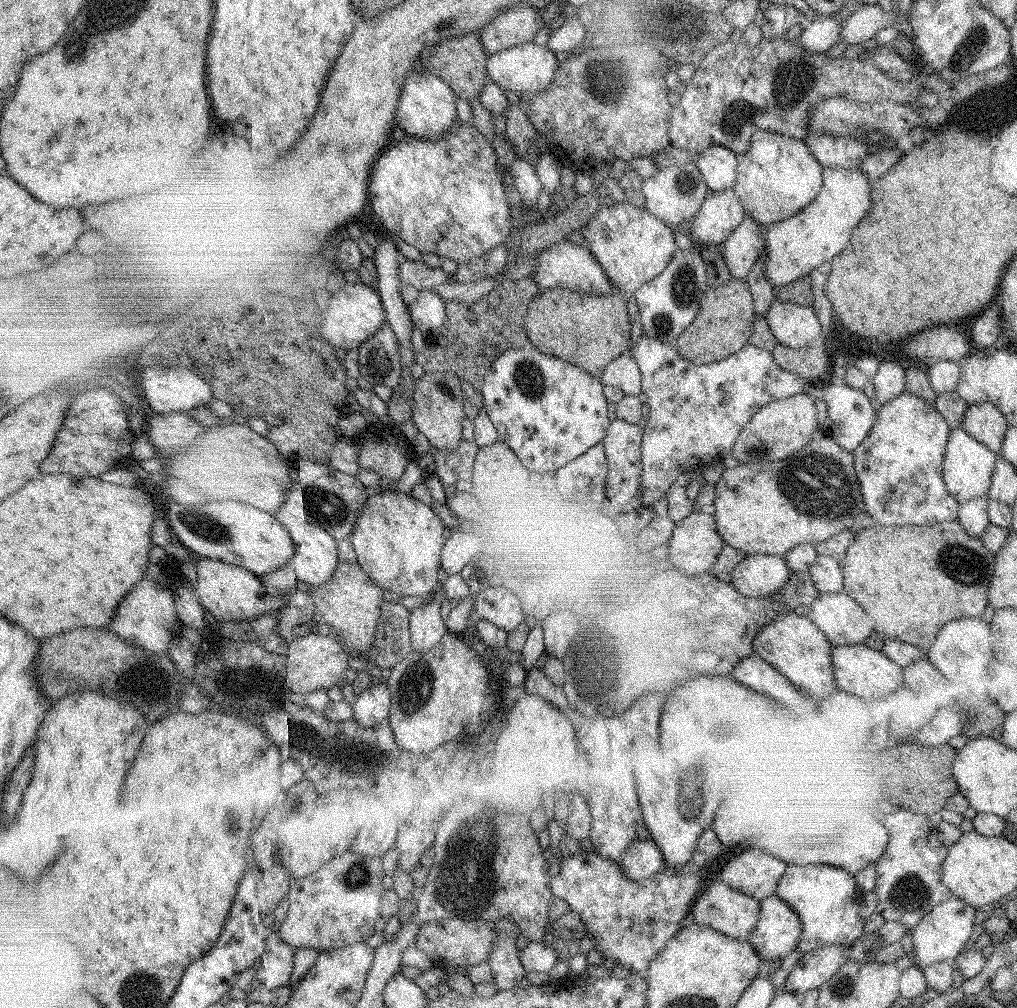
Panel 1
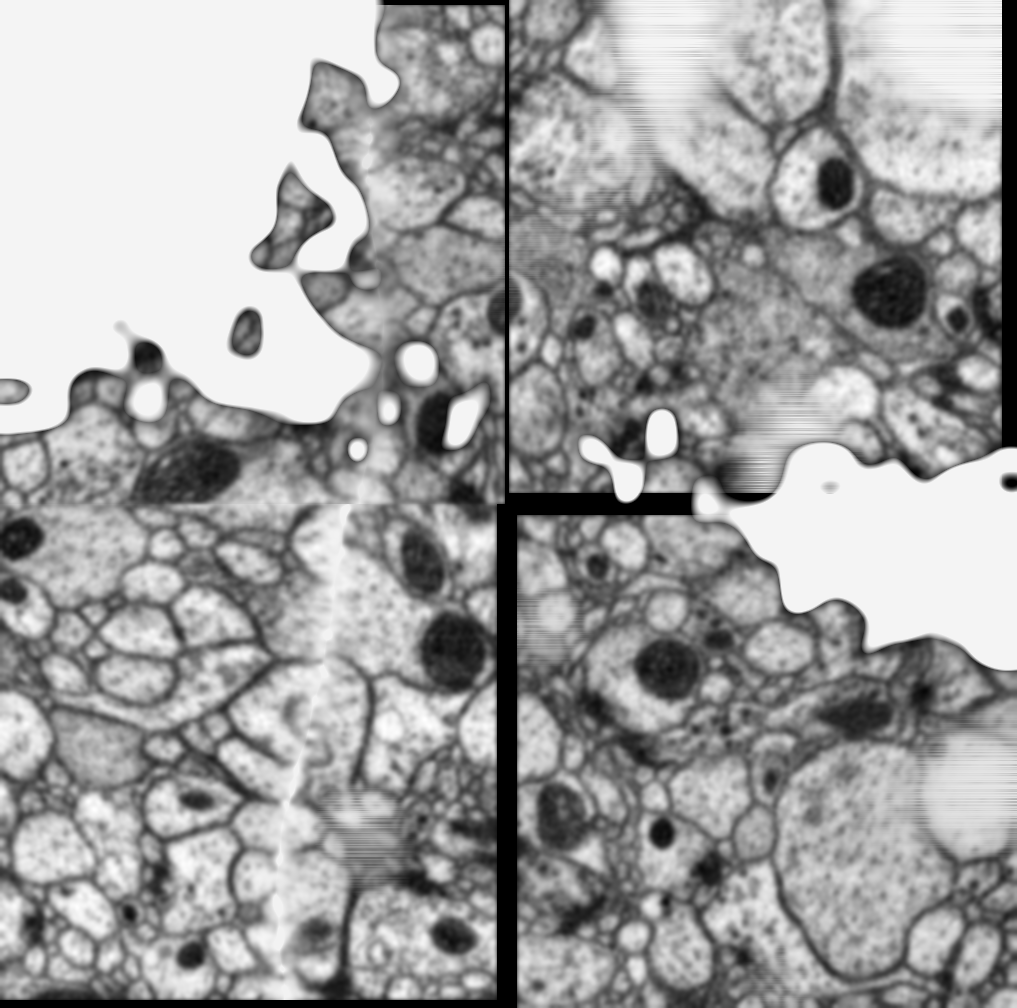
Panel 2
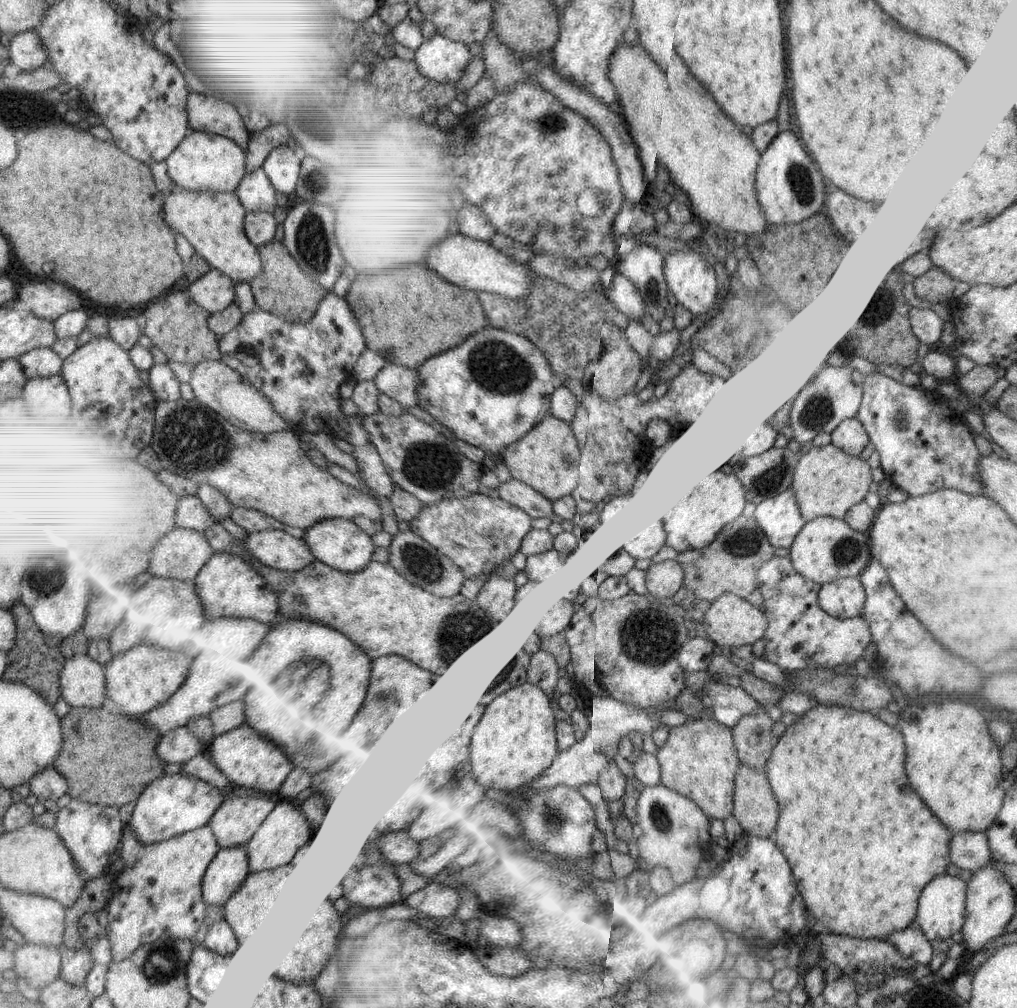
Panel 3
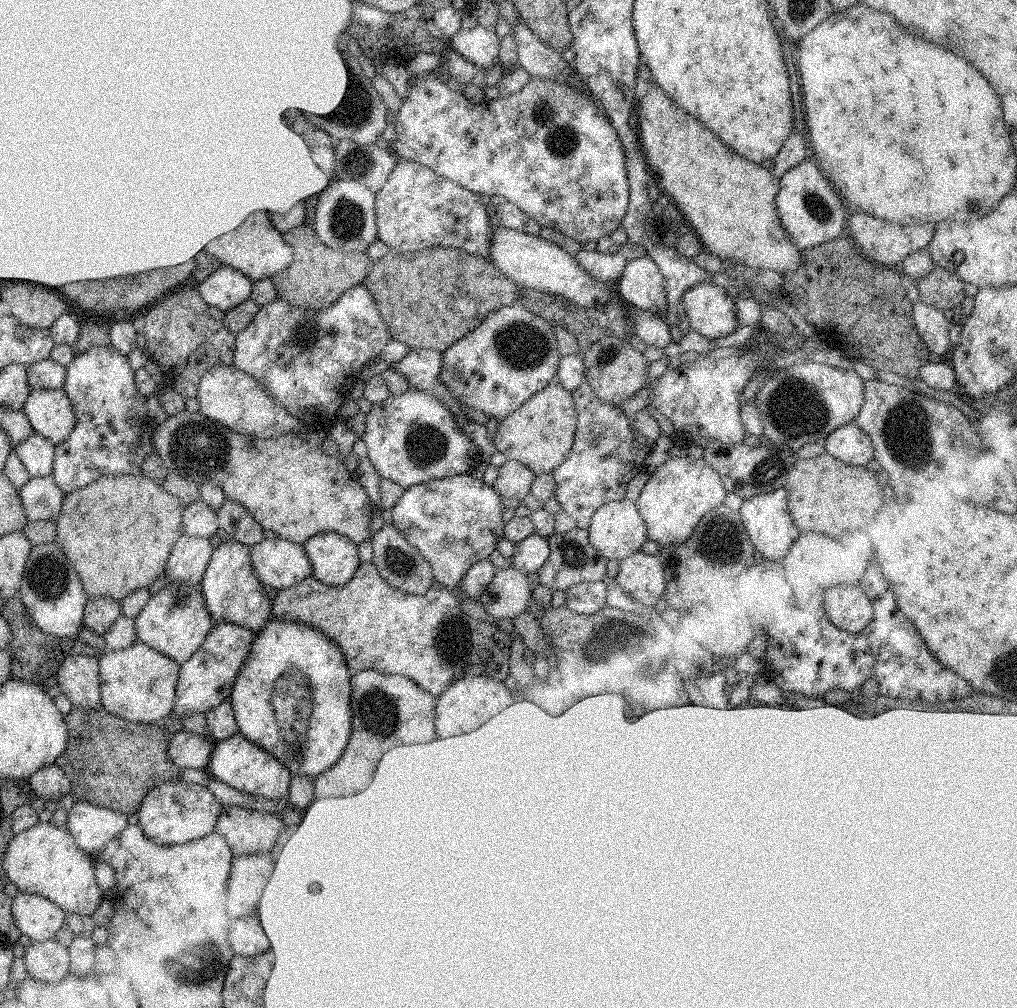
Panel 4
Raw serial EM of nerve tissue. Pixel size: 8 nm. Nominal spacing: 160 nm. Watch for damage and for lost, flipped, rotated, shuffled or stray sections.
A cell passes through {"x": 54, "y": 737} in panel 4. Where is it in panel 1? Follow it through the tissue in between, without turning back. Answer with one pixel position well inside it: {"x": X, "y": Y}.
{"x": 997, "y": 782}

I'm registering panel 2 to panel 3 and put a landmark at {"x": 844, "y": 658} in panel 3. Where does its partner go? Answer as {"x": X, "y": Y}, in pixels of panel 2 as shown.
{"x": 883, "y": 681}

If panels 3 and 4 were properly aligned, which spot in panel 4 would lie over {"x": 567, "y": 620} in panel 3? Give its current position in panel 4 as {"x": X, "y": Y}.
{"x": 537, "y": 603}

